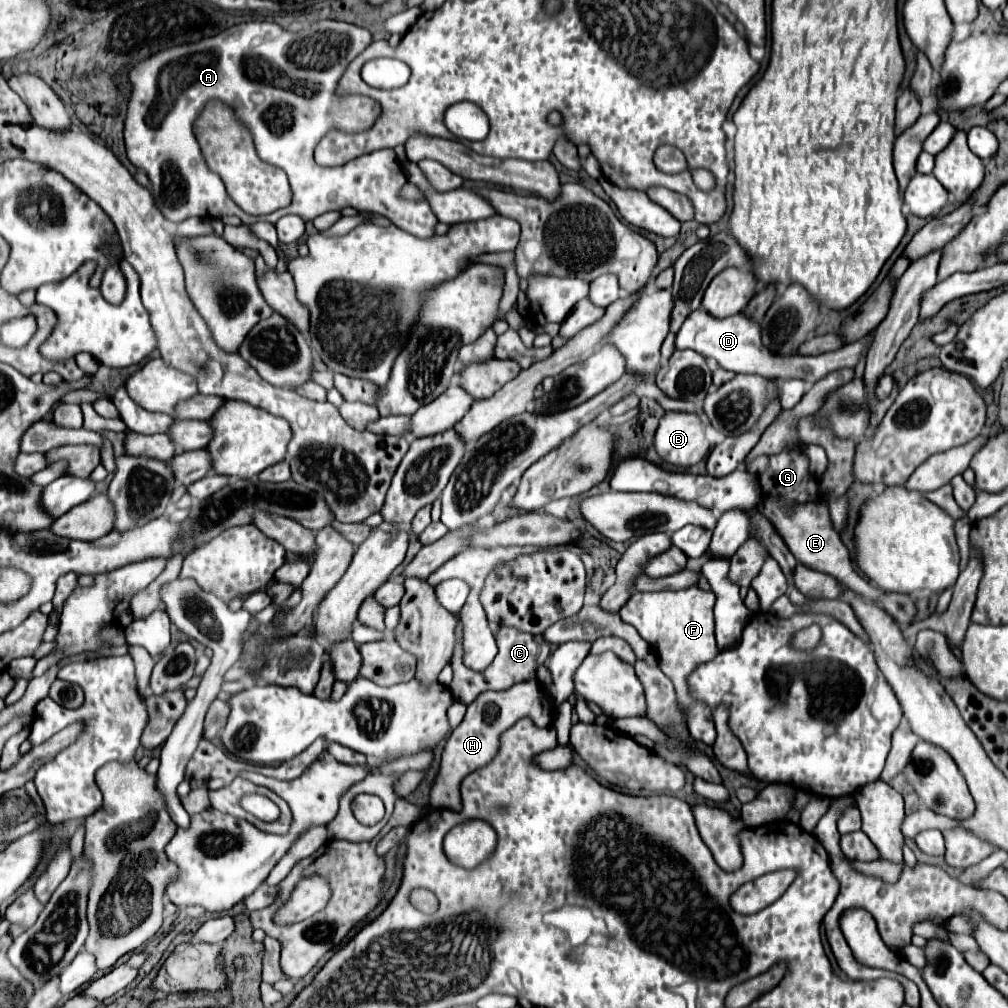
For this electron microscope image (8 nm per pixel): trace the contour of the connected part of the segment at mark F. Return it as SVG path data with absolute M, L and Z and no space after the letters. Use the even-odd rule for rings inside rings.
M693 585L683 591L633 593L619 611L622 620L635 627L639 631L639 635L647 643L653 645L651 649L655 651L655 655L659 659L659 669L673 681L677 701L687 711L689 733L693 735L695 741L701 741L705 745L711 745L715 739L713 715L711 715L709 707L705 707L701 703L693 703L693 699L689 699L685 679L697 665L713 659L719 653L717 643L715 643L713 607L715 607L713 591L701 591L699 587ZM671 623L673 623L673 631L665 631L665 629L671 629Z

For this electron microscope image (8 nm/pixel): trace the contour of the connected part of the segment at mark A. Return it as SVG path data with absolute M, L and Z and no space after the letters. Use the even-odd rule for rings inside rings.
M333 19L317 21L299 33L285 31L273 21L249 21L229 27L215 37L201 39L199 43L169 47L137 67L131 75L133 95L125 121L127 157L135 167L147 171L161 213L175 223L187 217L237 215L249 225L255 221L277 223L279 217L289 213L299 215L303 221L313 221L317 215L343 207L373 213L373 207L367 207L367 203L381 203L383 217L419 239L431 239L435 235L437 219L455 225L491 217L493 209L485 199L477 199L475 191L435 191L417 163L403 163L405 179L393 149L361 155L341 167L319 167L313 161L313 149L329 129L361 131L371 127L381 112L380 105L369 97L349 95L337 99L335 95L337 79L369 43L371 33L367 29ZM211 99L223 101L235 111L237 121L251 133L259 159L287 173L293 191L289 207L253 217L229 199L225 187L213 187L213 183L217 185L221 181L205 163L193 133L195 119ZM405 181L417 185L427 199L399 203L399 191Z

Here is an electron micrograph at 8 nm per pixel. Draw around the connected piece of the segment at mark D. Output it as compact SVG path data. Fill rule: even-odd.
M697 309L687 315L687 319L683 321L683 325L677 333L677 339L675 339L677 349L693 349L705 357L713 357L723 369L733 371L733 373L757 373L767 379L789 379L791 377L791 379L803 379L807 383L817 383L825 375L845 369L845 367L855 369L859 365L861 357L867 355L871 343L873 343L873 333L865 335L859 341L845 345L841 351L821 353L815 357L795 355L793 359L777 359L777 355L769 355L769 349L765 349L762 344L759 323L751 321L743 313L731 315L729 319L713 319L713 317L705 315L703 309Z

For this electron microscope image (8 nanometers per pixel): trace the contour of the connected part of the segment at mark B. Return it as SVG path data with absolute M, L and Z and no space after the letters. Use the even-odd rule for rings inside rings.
M667 411L655 433L655 451L669 465L697 465L709 451L703 421L691 413Z

